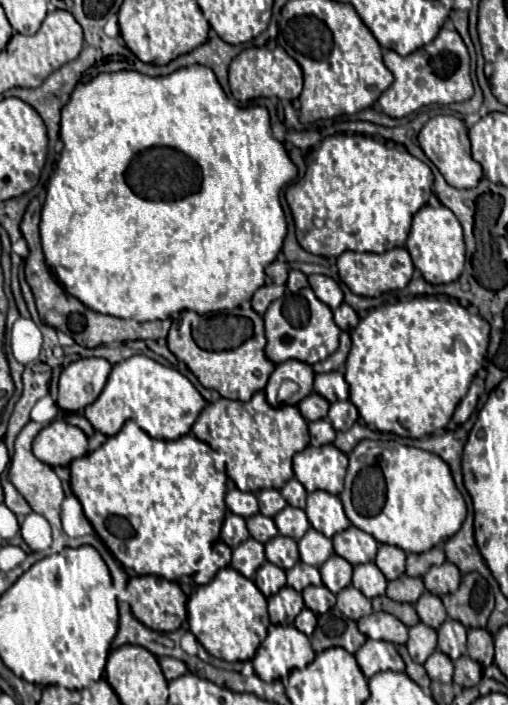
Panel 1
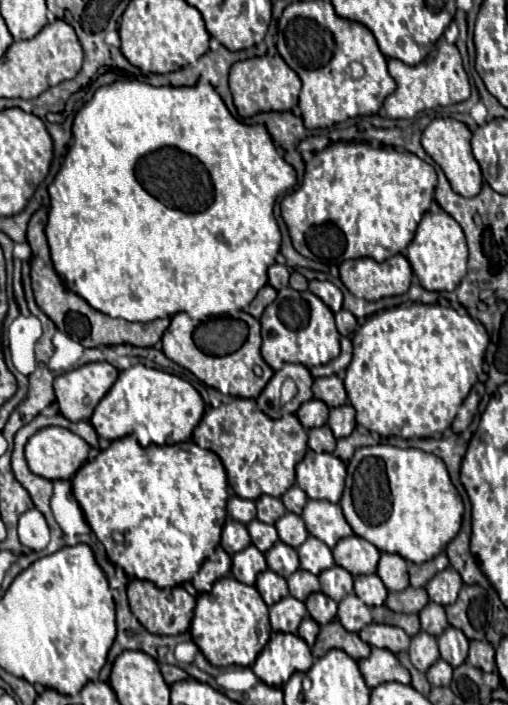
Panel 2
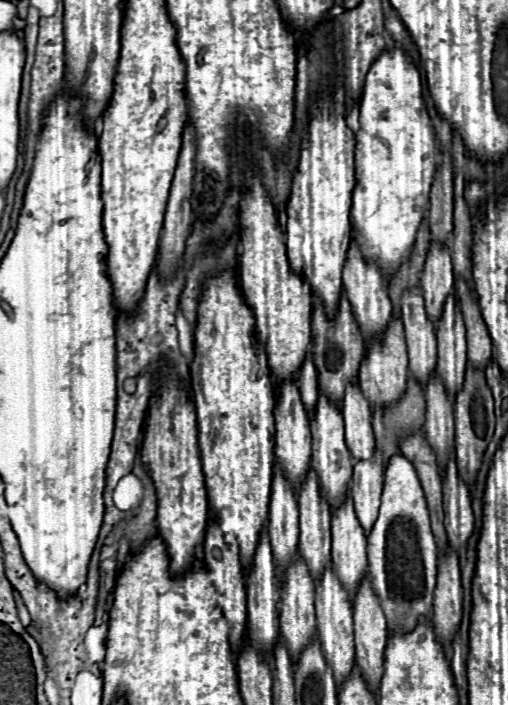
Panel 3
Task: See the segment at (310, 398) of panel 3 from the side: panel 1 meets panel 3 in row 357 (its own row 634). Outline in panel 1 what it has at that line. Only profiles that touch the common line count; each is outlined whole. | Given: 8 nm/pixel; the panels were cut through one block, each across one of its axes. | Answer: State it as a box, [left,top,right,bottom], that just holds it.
[294,608,316,636]

